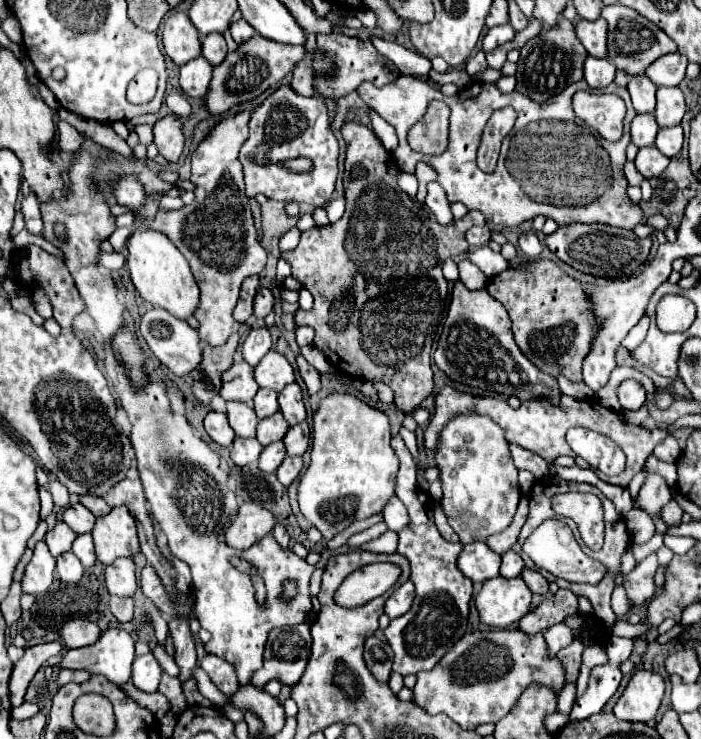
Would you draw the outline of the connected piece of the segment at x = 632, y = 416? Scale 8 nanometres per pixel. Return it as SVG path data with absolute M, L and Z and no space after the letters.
M646 403L638 410L622 410L622 413L628 423L639 425L649 430L657 428L656 422L654 423L652 420L648 420L649 411Z

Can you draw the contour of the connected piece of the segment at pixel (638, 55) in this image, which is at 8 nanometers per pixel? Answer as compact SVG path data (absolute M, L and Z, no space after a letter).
M609 5L603 9L603 19L607 19L607 23L609 23L609 39L607 39L609 59L613 61L613 65L617 69L627 71L629 75L645 73L645 69L657 57L677 51L677 45L673 39L669 39L655 23L651 23L649 19L645 19L643 15L639 15L637 11L629 9L629 7Z

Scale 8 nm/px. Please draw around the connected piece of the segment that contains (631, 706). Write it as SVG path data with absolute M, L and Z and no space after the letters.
M635 671L627 689L619 697L613 713L621 721L641 721L647 723L655 719L665 691L665 681L653 671Z

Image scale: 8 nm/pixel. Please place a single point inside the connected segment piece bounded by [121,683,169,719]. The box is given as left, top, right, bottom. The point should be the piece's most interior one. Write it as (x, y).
(159, 705)

